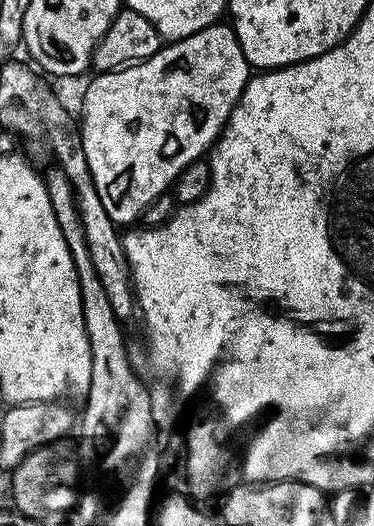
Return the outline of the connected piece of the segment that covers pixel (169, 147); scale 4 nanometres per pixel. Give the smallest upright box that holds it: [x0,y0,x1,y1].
[80,21,252,225]

